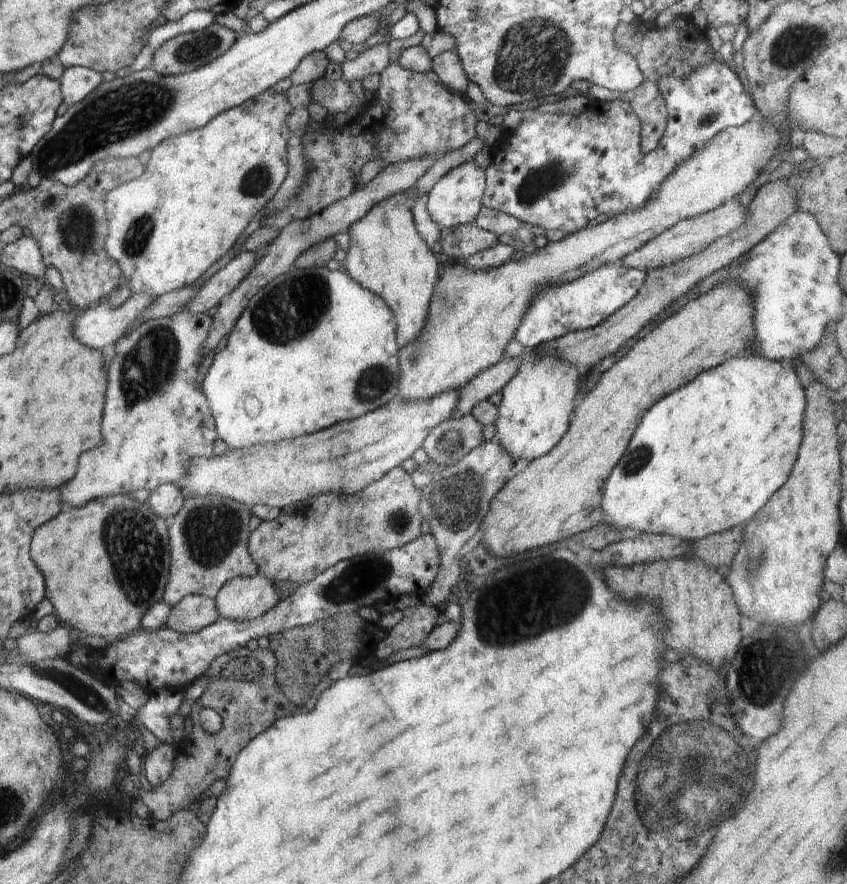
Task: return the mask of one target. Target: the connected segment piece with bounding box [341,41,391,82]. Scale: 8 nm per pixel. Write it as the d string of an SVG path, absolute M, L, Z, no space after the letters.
M388 41L375 44L373 48L360 49L359 55L353 60L342 63L342 77L346 82L362 80L371 74L380 74L391 62Z

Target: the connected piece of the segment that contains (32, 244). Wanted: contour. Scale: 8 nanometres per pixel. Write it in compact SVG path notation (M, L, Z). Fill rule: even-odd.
M23 234L18 240L6 243L1 262L8 268L20 270L28 280L44 279L47 266L43 261L42 247L31 235Z

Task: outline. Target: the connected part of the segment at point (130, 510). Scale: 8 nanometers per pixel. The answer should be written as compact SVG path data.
M129 494L97 498L80 508L63 508L58 516L39 527L35 530L36 542L31 542L31 557L40 562L39 569L48 578L47 597L55 608L55 616L76 632L103 636L112 643L124 632L138 630L142 615L153 604L162 602L171 563L168 530L166 522L146 502L138 502Z

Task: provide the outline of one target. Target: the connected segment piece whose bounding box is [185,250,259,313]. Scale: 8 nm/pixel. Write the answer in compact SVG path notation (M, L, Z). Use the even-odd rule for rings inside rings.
M246 250L240 252L224 268L208 279L203 287L199 288L193 301L185 310L193 313L206 313L210 308L216 308L254 268L258 258L258 252Z

